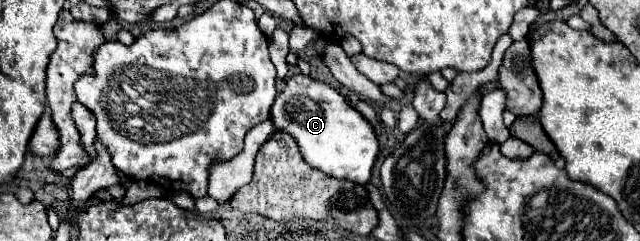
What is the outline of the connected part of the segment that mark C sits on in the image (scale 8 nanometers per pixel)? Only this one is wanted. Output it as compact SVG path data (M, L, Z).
M303 74L291 76L271 106L271 120L275 130L283 130L295 138L309 166L339 180L351 180L355 184L369 182L379 154L377 136L373 126L331 86Z

